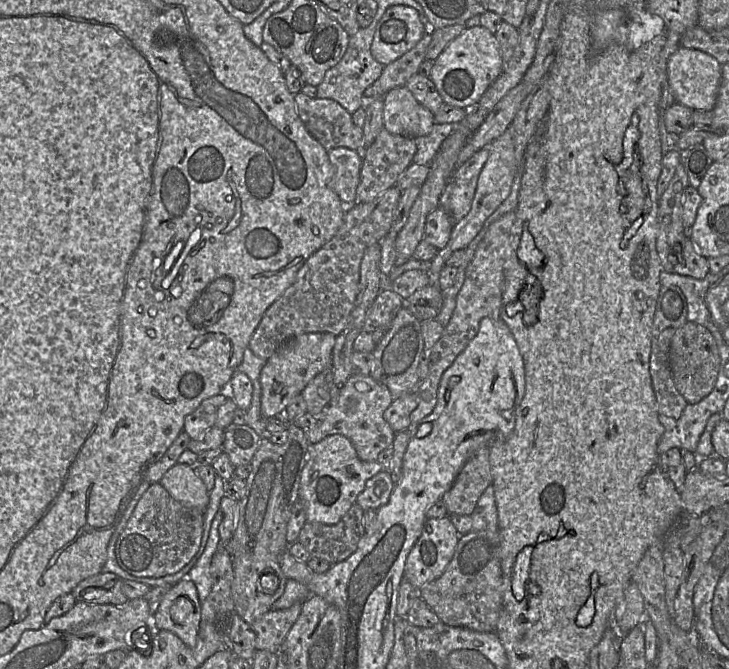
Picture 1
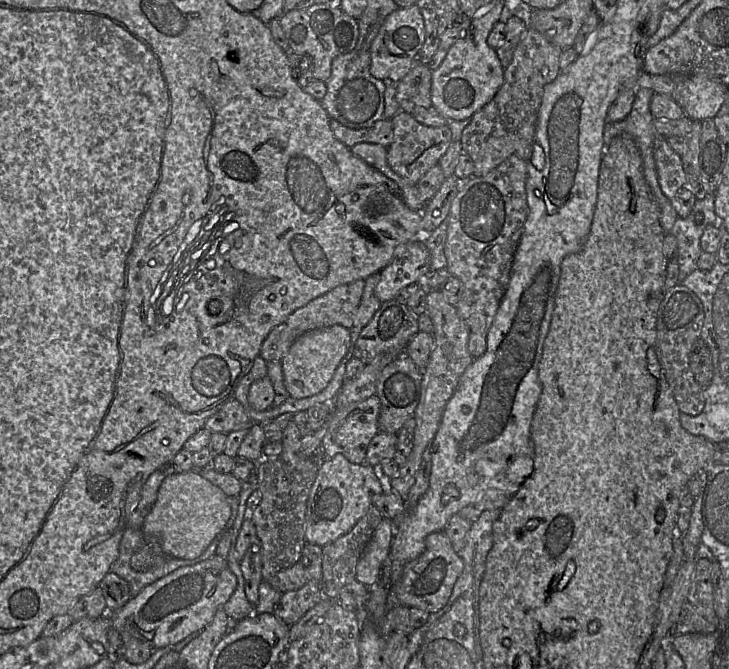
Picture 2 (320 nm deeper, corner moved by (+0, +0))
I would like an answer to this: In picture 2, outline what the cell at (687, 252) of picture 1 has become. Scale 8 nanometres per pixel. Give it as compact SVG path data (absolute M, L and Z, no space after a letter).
M657 137L654 159L662 192L670 200L678 217L688 217L697 198L690 190L681 156L670 147L667 138Z

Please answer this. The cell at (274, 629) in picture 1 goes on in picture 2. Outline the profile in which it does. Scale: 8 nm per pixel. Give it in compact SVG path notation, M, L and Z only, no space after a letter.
M309 580L301 588L283 593L273 614L286 625L292 626L323 598L325 596L320 584Z

